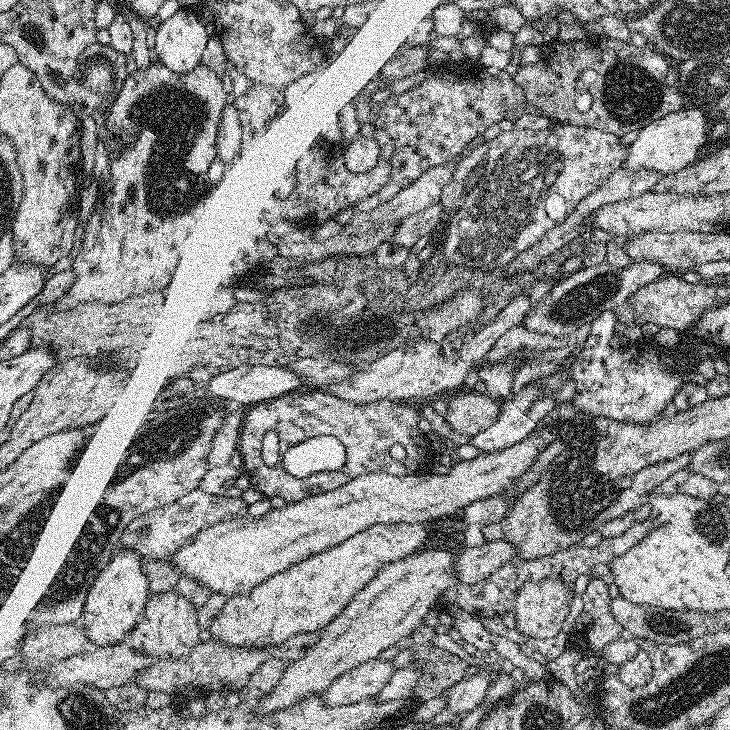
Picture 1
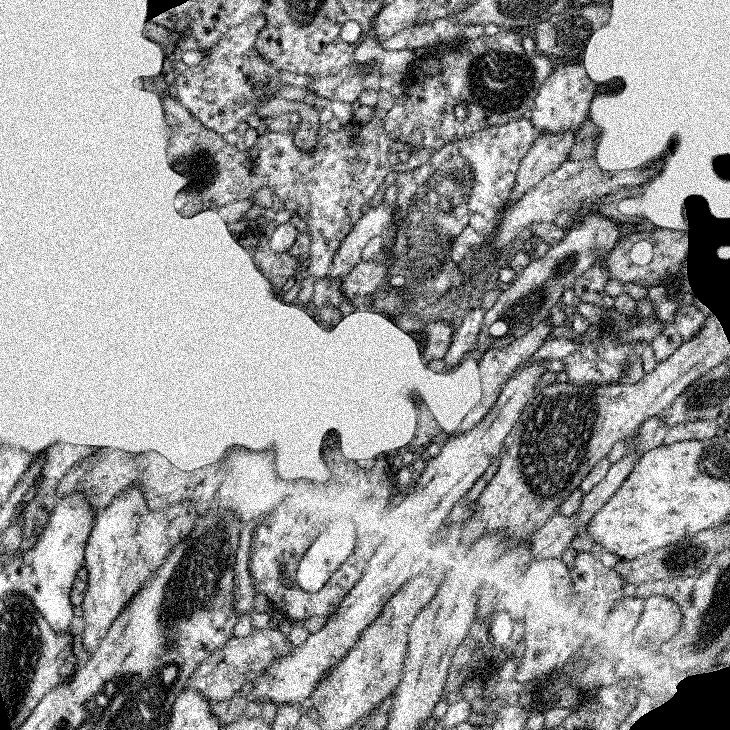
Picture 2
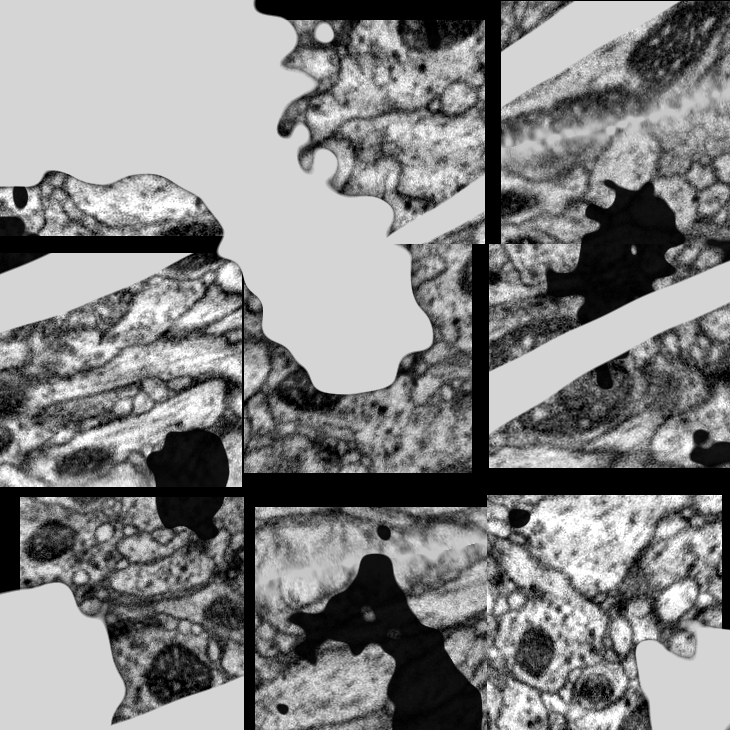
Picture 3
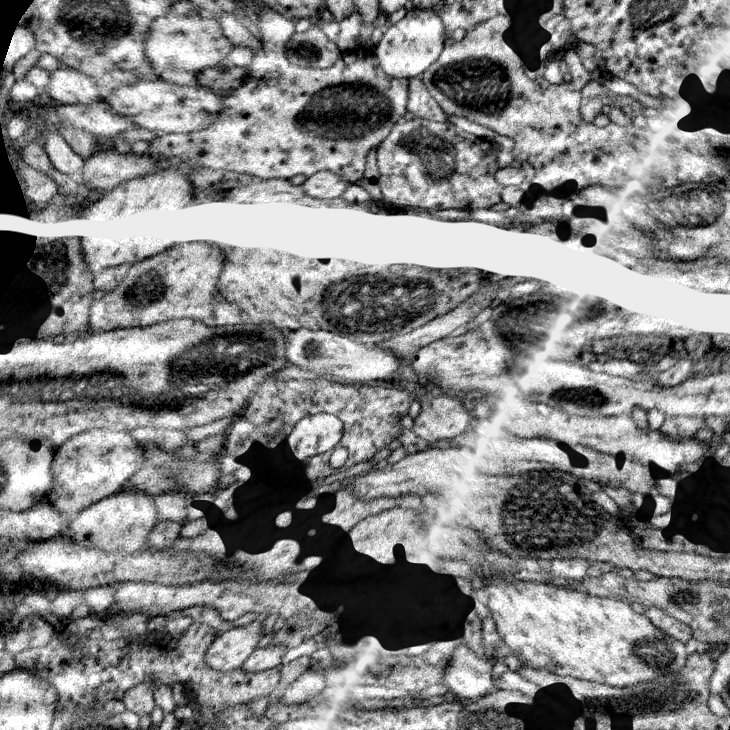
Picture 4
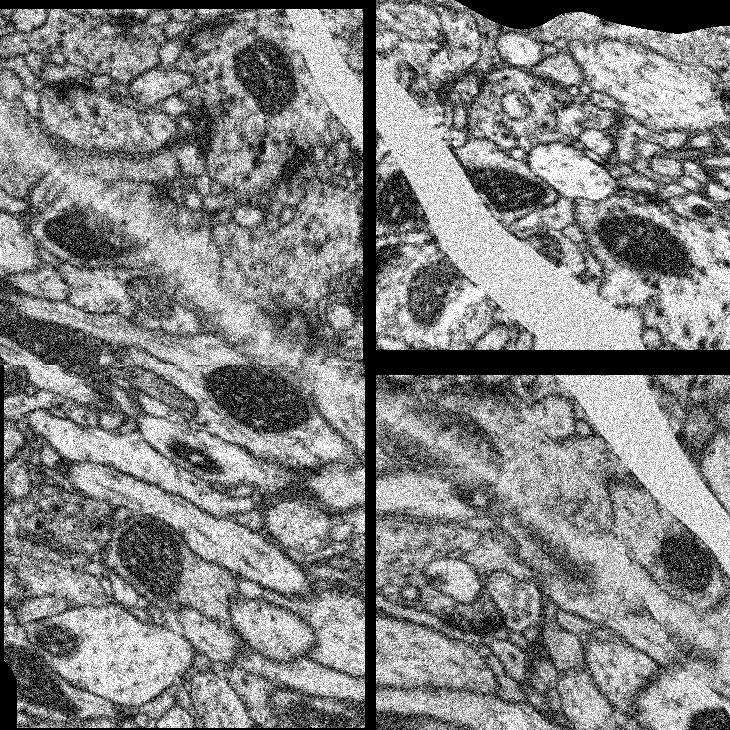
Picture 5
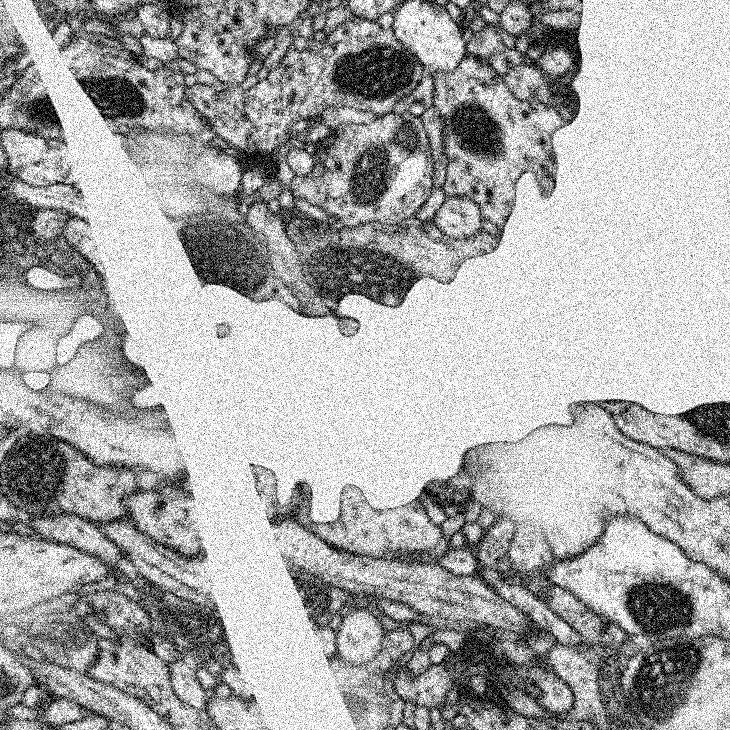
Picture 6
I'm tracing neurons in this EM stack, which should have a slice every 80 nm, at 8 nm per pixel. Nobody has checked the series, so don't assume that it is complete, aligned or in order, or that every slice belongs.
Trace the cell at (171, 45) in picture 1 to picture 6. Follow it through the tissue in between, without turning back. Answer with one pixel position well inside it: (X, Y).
(424, 29)

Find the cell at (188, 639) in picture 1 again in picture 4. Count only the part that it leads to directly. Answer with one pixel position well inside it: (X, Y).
(121, 524)

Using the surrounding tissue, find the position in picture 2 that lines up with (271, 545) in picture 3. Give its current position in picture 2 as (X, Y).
(289, 524)

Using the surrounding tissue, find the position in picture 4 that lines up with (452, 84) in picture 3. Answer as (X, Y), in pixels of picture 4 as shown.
(319, 173)

